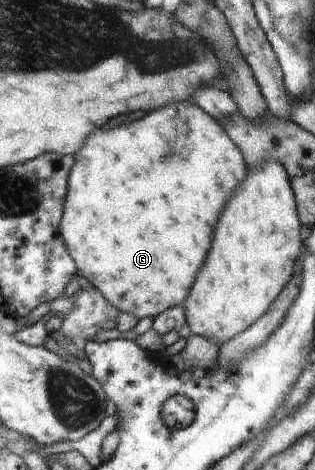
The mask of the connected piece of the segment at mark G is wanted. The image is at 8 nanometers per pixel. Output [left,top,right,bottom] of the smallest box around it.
[62,102,248,318]

